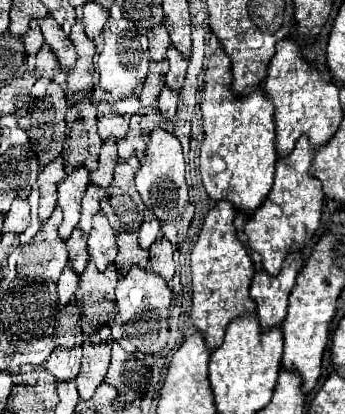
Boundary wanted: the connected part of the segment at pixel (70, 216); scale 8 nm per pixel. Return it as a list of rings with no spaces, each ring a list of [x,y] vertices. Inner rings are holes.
[[[78,167],[66,179],[62,179],[58,183],[58,205],[64,211],[64,219],[60,225],[62,239],[68,239],[80,221],[80,203],[82,203],[86,187],[90,183],[88,175],[90,173],[84,167]]]

